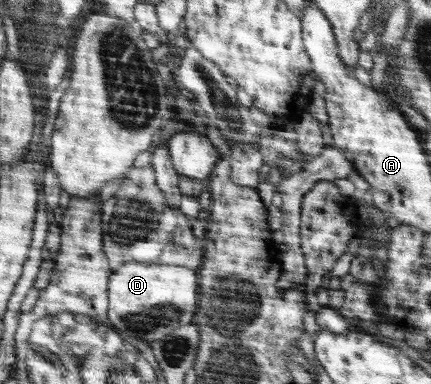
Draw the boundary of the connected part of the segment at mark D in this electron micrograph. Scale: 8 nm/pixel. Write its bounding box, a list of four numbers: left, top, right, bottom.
[110,263,200,343]

